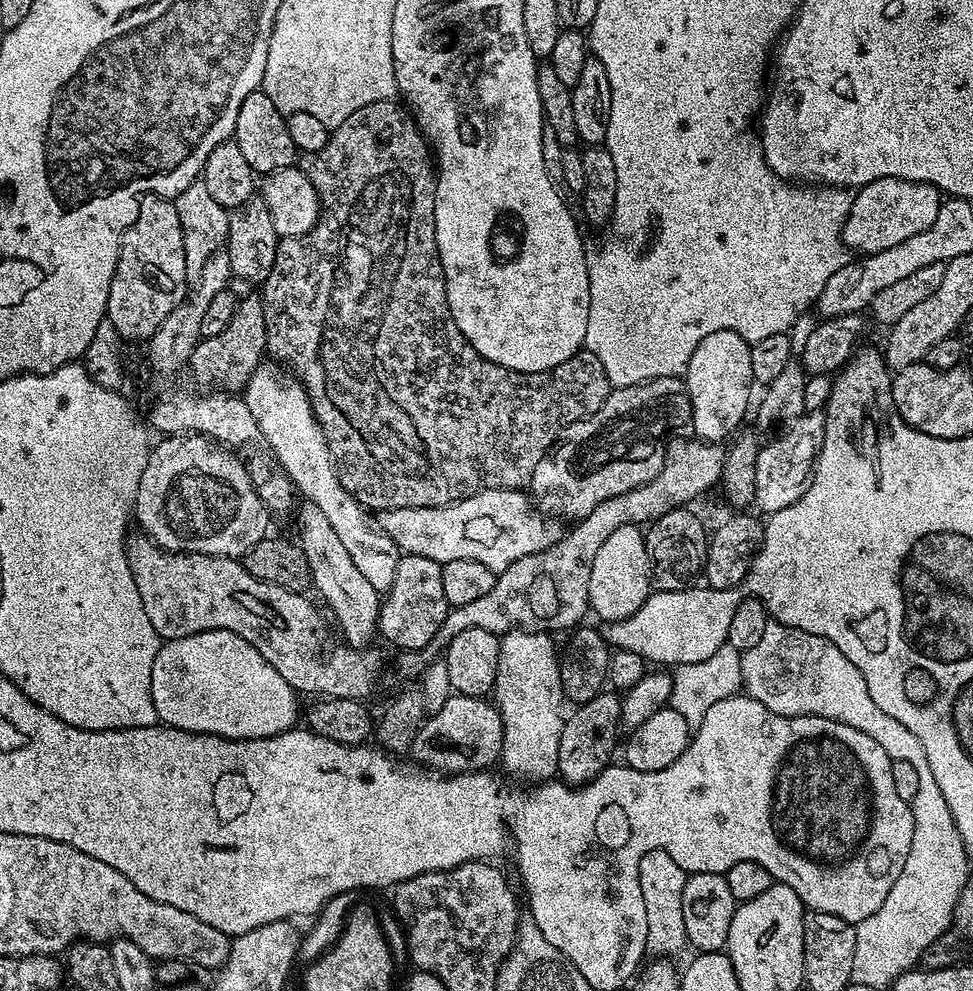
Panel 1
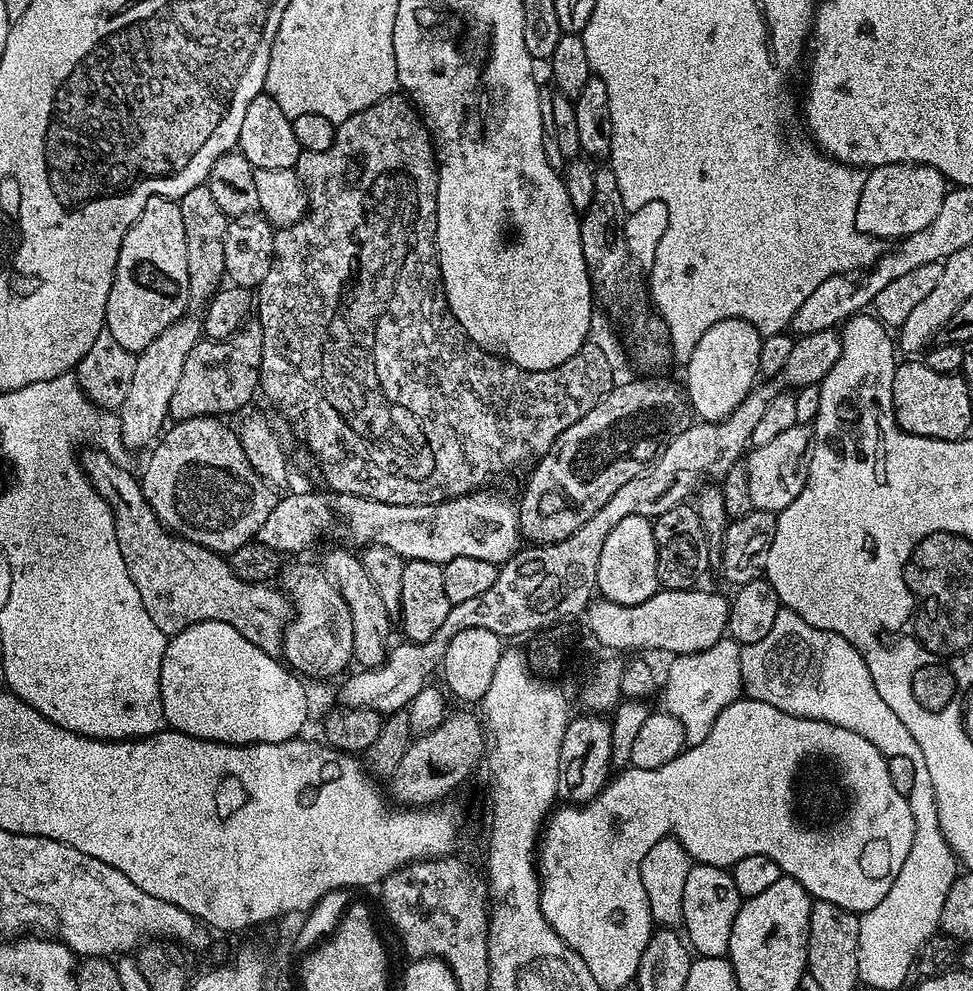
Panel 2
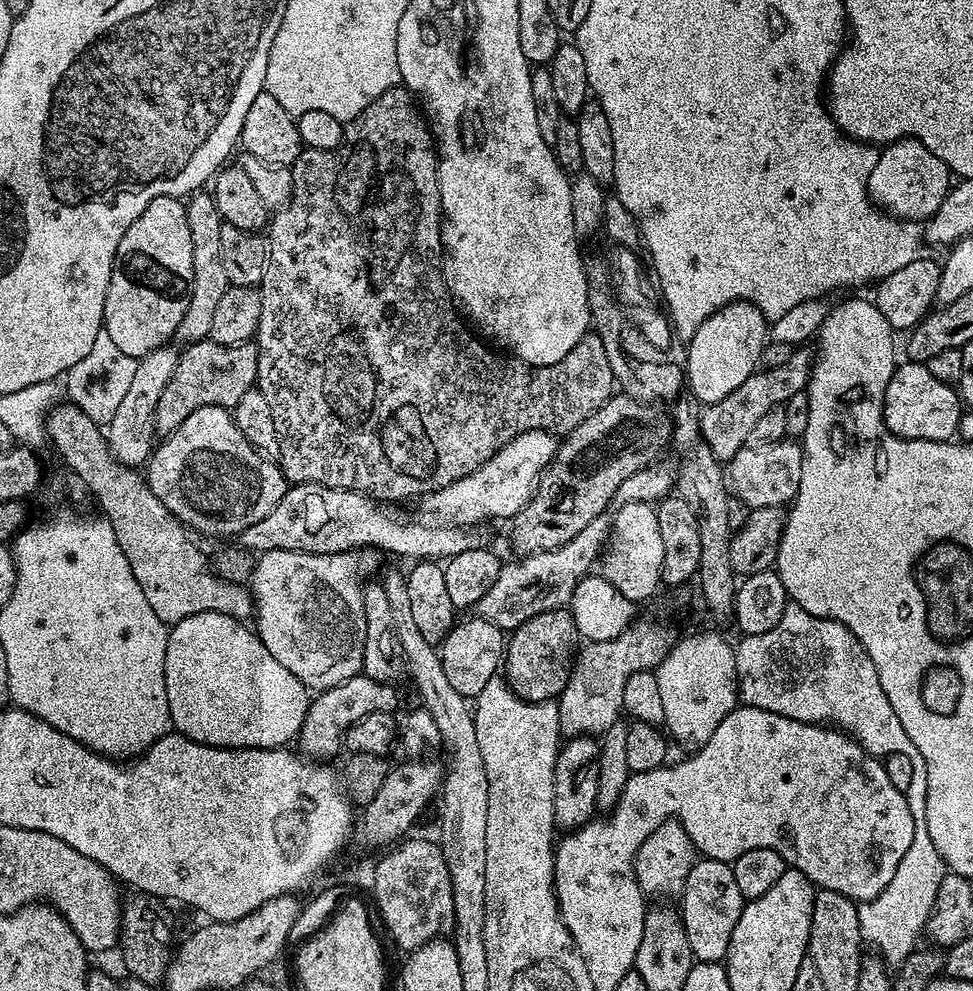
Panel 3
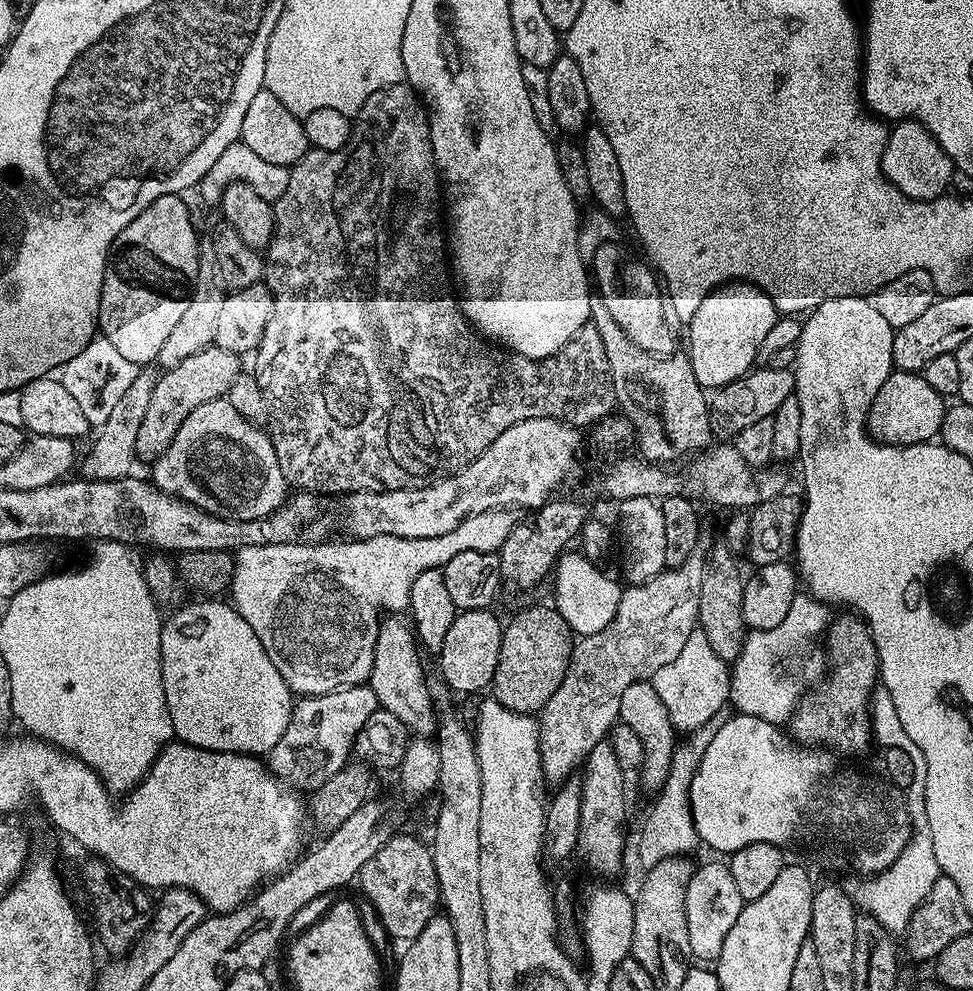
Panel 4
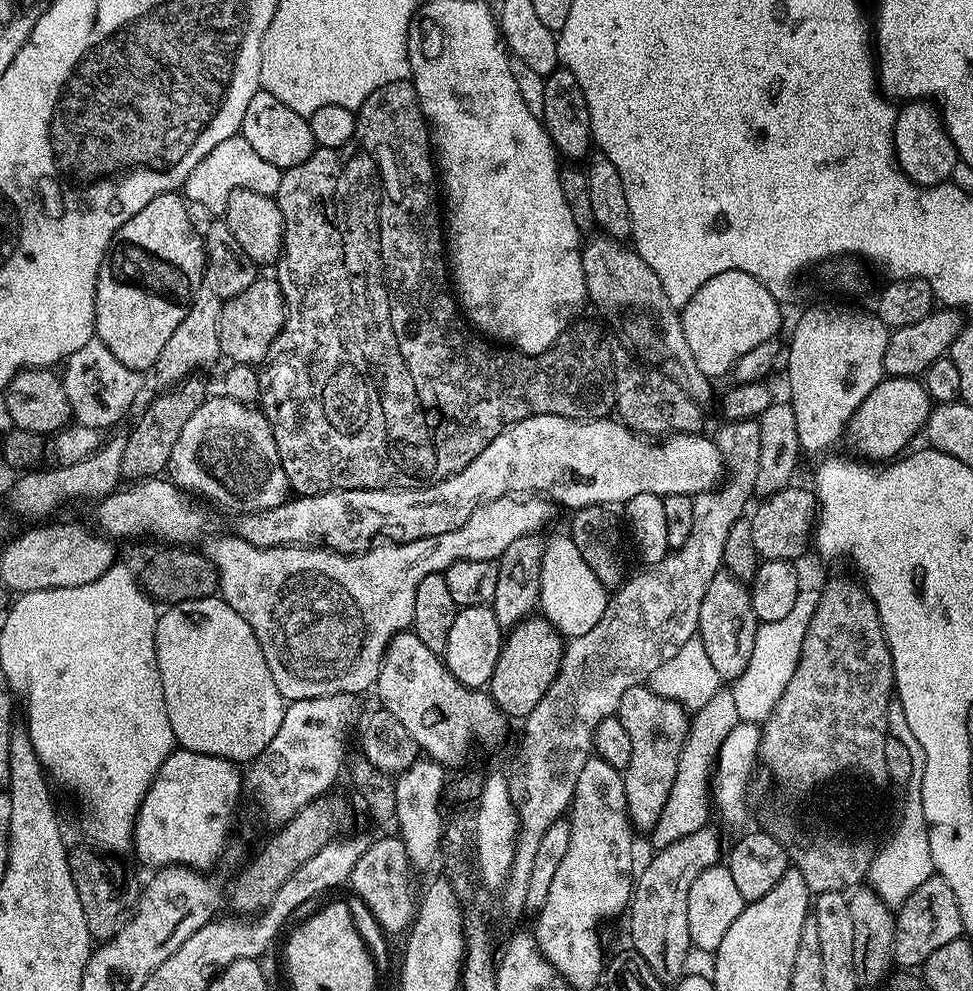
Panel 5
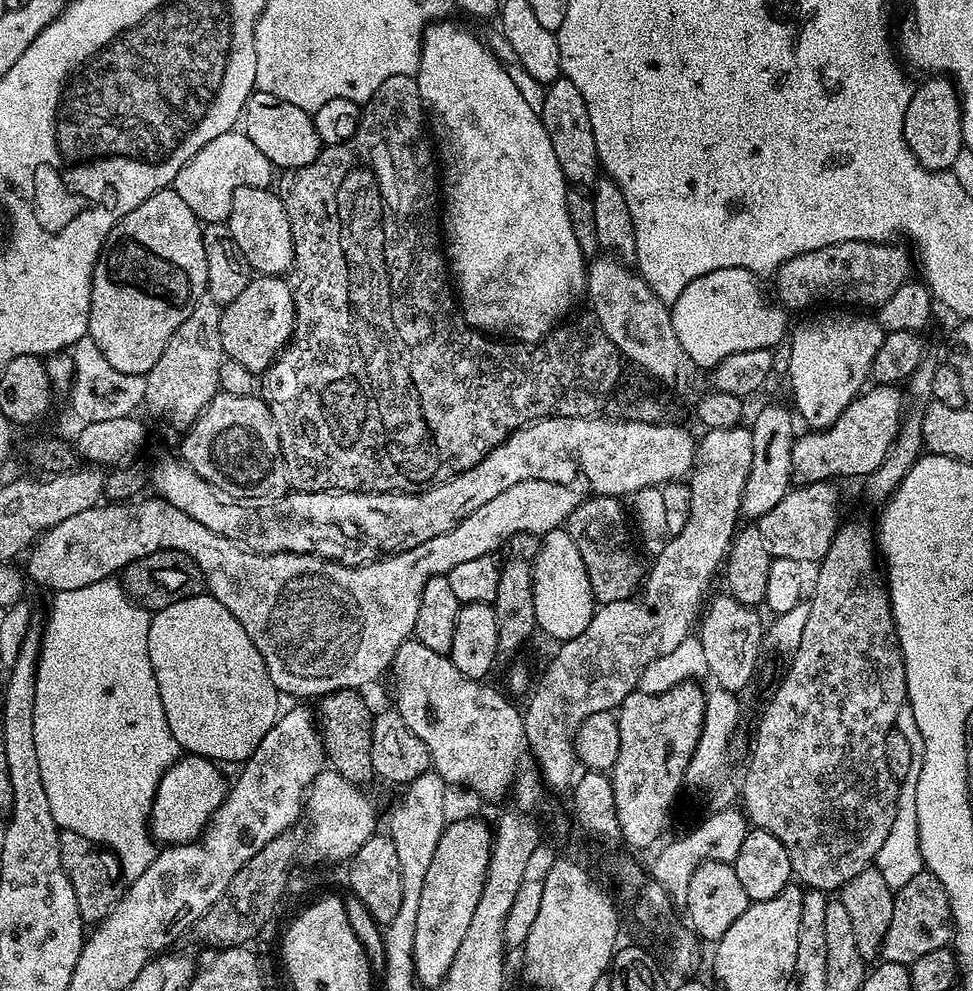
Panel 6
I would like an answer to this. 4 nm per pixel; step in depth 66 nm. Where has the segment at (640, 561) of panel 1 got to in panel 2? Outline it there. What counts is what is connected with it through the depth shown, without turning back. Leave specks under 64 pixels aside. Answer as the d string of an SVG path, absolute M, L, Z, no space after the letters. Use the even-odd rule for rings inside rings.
M630 515L622 518L607 535L599 555L596 588L603 599L618 602L619 605L637 605L659 591L657 547L649 517Z

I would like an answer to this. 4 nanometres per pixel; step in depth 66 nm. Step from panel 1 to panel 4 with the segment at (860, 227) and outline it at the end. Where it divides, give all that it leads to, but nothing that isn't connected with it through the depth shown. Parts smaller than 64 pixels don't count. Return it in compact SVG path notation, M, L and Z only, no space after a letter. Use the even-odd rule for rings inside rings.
M897 120L891 125L880 168L899 192L912 200L936 200L951 187L955 164L941 144L917 120Z

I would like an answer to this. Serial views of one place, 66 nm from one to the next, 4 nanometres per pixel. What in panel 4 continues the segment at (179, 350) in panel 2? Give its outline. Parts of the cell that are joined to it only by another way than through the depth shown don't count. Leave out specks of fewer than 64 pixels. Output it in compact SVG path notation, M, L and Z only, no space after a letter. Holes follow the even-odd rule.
M140 370L130 390L119 399L110 418L107 419L100 437L92 444L88 457L81 466L79 475L86 480L121 480L124 476L133 475L132 464L137 463L136 443L138 442L138 430L142 427L142 418L150 406L152 391L156 385L157 373L152 370Z

